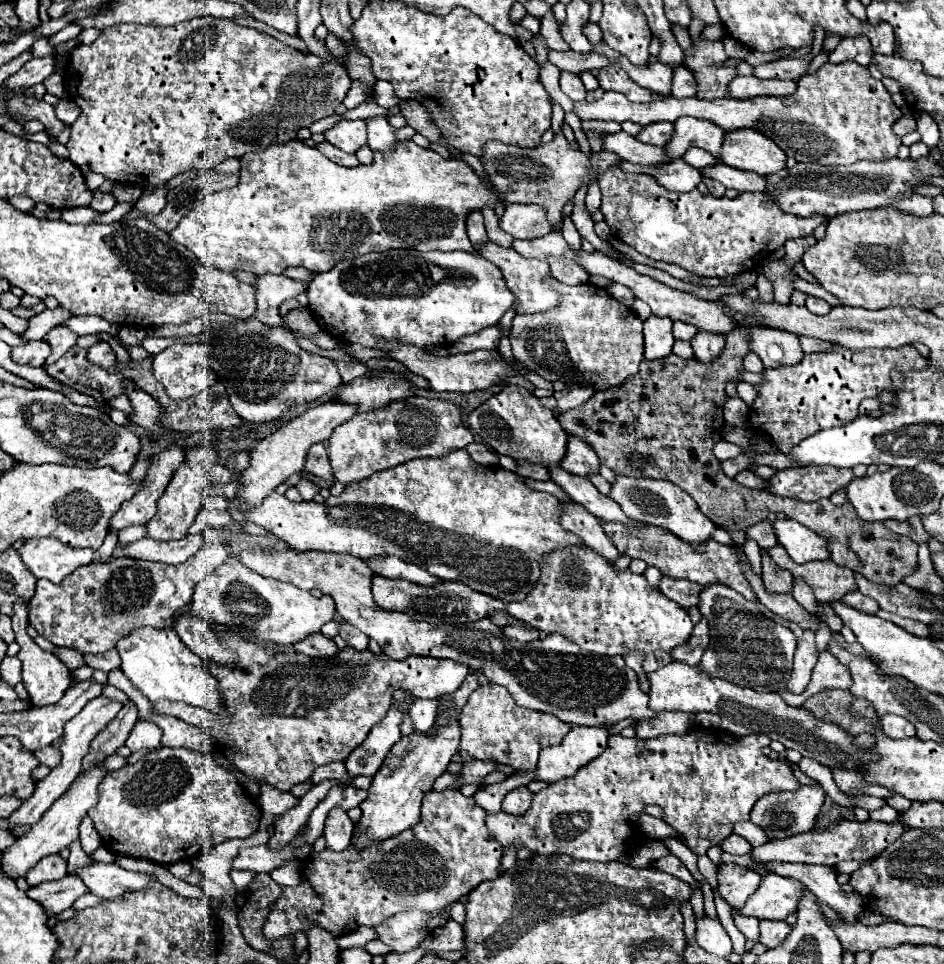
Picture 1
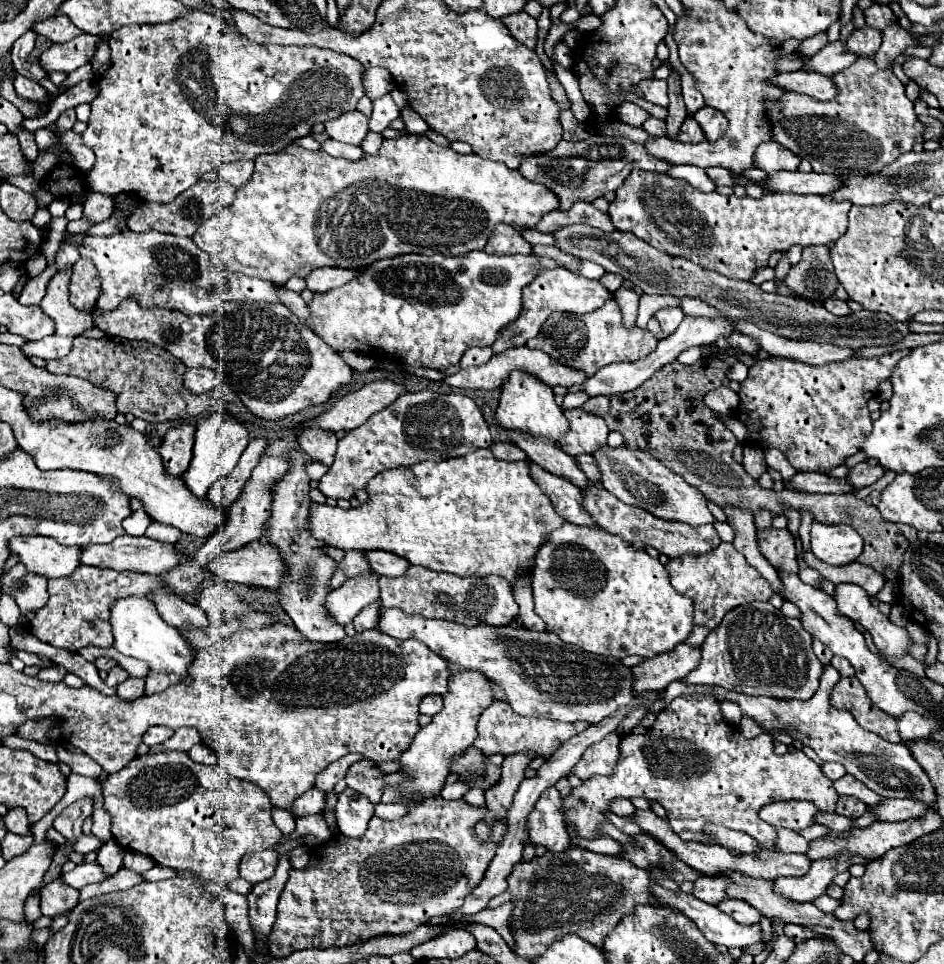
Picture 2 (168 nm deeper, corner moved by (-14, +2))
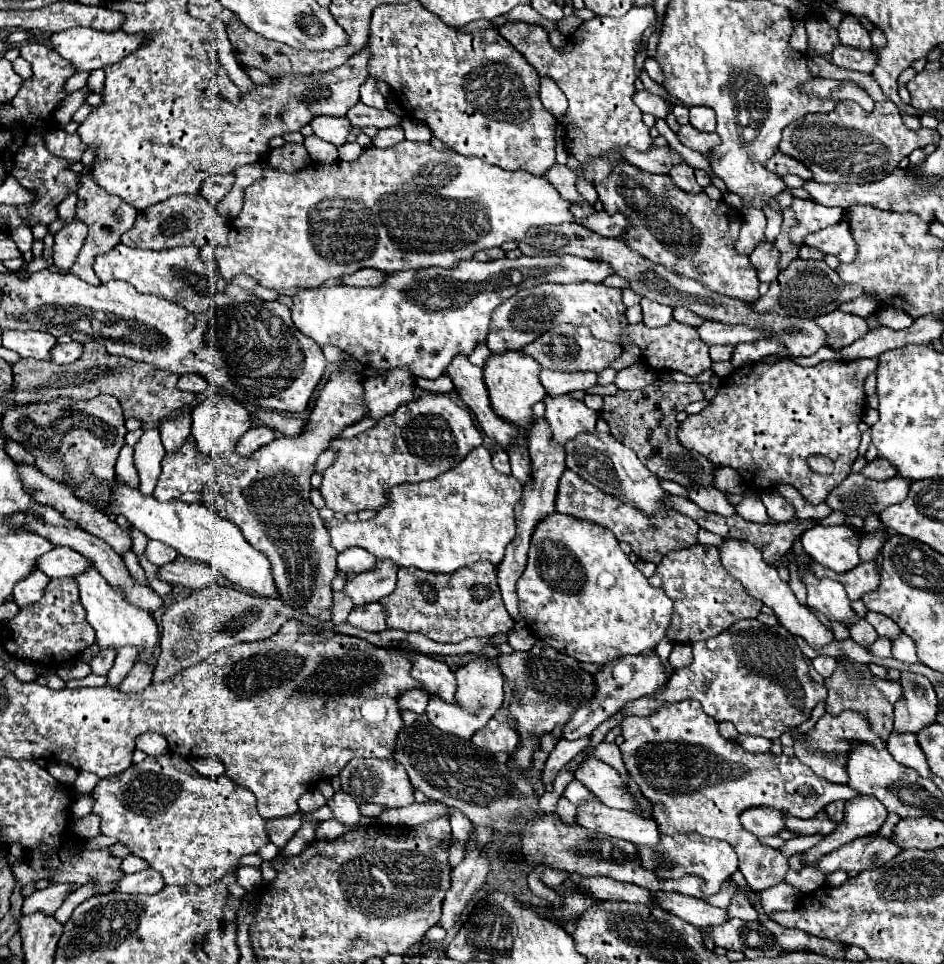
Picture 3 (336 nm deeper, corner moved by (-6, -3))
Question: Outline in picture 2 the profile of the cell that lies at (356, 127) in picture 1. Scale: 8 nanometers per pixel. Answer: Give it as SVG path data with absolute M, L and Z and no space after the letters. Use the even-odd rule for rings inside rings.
M358 110L342 114L340 118L328 120L324 126L326 126L326 132L330 134L330 138L334 138L338 142L354 144L354 146L360 146L362 140L366 138L366 134L370 132L368 130L368 116L364 116Z

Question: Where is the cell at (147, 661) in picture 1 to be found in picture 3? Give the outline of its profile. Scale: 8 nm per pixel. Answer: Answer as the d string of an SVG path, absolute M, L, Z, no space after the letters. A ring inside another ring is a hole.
M94 567L86 569L86 573L82 575L74 575L74 581L78 583L80 601L82 607L86 609L86 619L96 631L96 643L100 645L100 649L106 647L120 649L124 645L134 645L140 651L150 651L150 653L154 651L154 647L158 645L158 627L150 613L126 603L126 597L118 589L110 587L110 583L102 579L102 575L98 575Z

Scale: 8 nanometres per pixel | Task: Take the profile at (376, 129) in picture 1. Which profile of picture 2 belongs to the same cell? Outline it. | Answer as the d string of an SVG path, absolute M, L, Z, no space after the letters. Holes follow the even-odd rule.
M386 94L378 100L374 100L374 108L372 116L370 116L370 130L372 132L382 132L390 126L390 122L394 122L400 116L400 108L394 104L394 100Z

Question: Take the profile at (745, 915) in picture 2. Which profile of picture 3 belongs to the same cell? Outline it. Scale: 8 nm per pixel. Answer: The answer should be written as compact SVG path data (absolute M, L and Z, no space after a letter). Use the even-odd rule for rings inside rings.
M650 891L652 901L660 905L662 909L670 911L672 915L678 915L680 919L686 919L694 927L706 927L706 925L720 925L728 921L726 909L718 909L708 905L704 899L696 897L686 897L678 893L668 893L668 891Z

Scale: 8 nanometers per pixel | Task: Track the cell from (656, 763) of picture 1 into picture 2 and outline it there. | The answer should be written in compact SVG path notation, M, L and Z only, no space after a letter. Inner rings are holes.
M712 696L676 698L668 708L664 708L658 714L656 724L646 734L624 736L620 740L620 760L614 766L612 774L594 776L582 782L582 786L572 788L572 792L562 798L560 812L566 822L566 828L574 828L576 834L584 840L594 840L602 836L598 832L600 824L610 820L608 812L610 812L612 800L638 798L638 796L662 804L666 808L666 816L672 824L672 830L682 840L714 844L714 840L708 834L704 834L704 826L718 824L730 830L742 830L750 834L752 838L756 838L760 848L774 848L774 840L776 840L774 828L758 818L758 810L764 804L778 802L778 800L810 800L822 812L834 812L836 800L838 800L838 794L832 788L832 780L822 774L820 766L814 760L810 760L800 750L792 750L792 752L786 752L784 756L778 756L774 752L774 738L770 734L760 734L752 740L744 738L738 728L722 720L718 700Z

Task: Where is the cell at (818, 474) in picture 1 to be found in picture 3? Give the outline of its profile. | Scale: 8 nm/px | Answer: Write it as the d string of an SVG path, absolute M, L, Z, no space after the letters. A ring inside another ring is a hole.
M876 457L874 461L870 461L862 473L870 479L876 479L876 481L882 481L882 479L890 479L894 477L898 471L894 471L894 465L888 461L888 459L882 459L882 457Z

